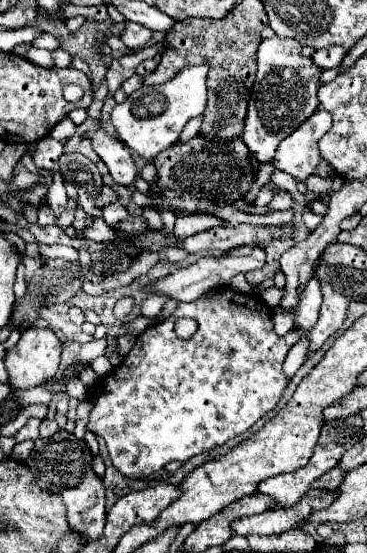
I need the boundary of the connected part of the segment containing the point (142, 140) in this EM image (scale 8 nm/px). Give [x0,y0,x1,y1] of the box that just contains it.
[111,65,207,161]

